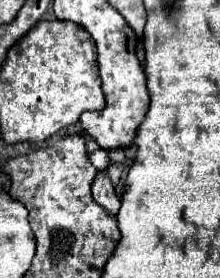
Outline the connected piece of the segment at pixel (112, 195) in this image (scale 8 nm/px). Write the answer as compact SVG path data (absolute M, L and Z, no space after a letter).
M98 171L98 173L96 173L94 183L92 183L92 195L94 195L94 199L96 199L102 207L106 207L106 211L108 211L110 215L116 215L116 213L118 213L118 209L120 209L120 197L118 197L118 193L114 191L114 185L112 185L112 181L108 179L106 171Z

